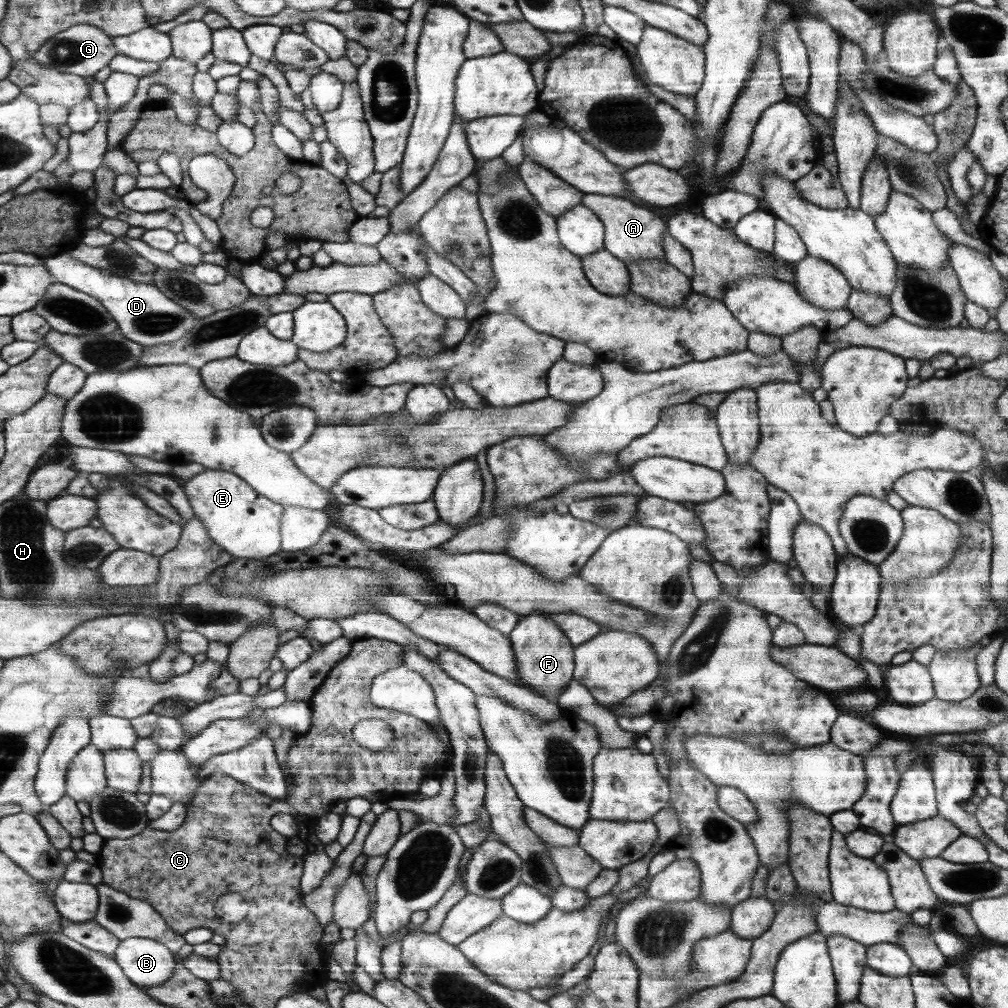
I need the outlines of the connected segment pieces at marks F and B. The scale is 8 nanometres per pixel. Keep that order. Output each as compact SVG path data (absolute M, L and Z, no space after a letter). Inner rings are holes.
M536 610L522 616L508 637L512 641L513 651L516 653L517 675L521 684L544 697L548 694L556 694L556 696L562 694L562 691L573 680L573 671L576 667L573 652L576 648L569 637L553 621L552 614Z
M146 937L128 938L117 950L116 960L141 987L162 986L177 974L177 954L162 941Z

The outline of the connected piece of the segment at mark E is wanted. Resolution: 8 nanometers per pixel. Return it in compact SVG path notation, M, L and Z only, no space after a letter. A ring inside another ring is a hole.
M208 469L192 480L184 481L198 518L208 527L211 541L234 558L266 558L281 550L281 520L284 506L256 492L235 472Z

